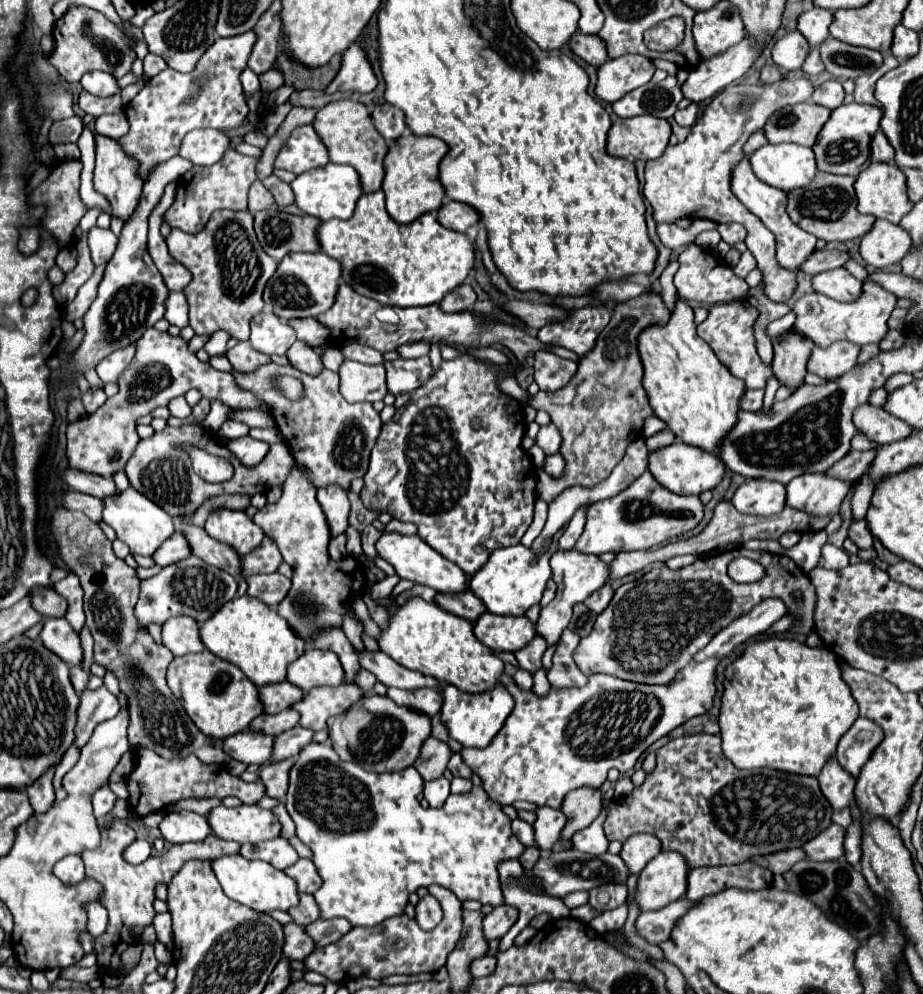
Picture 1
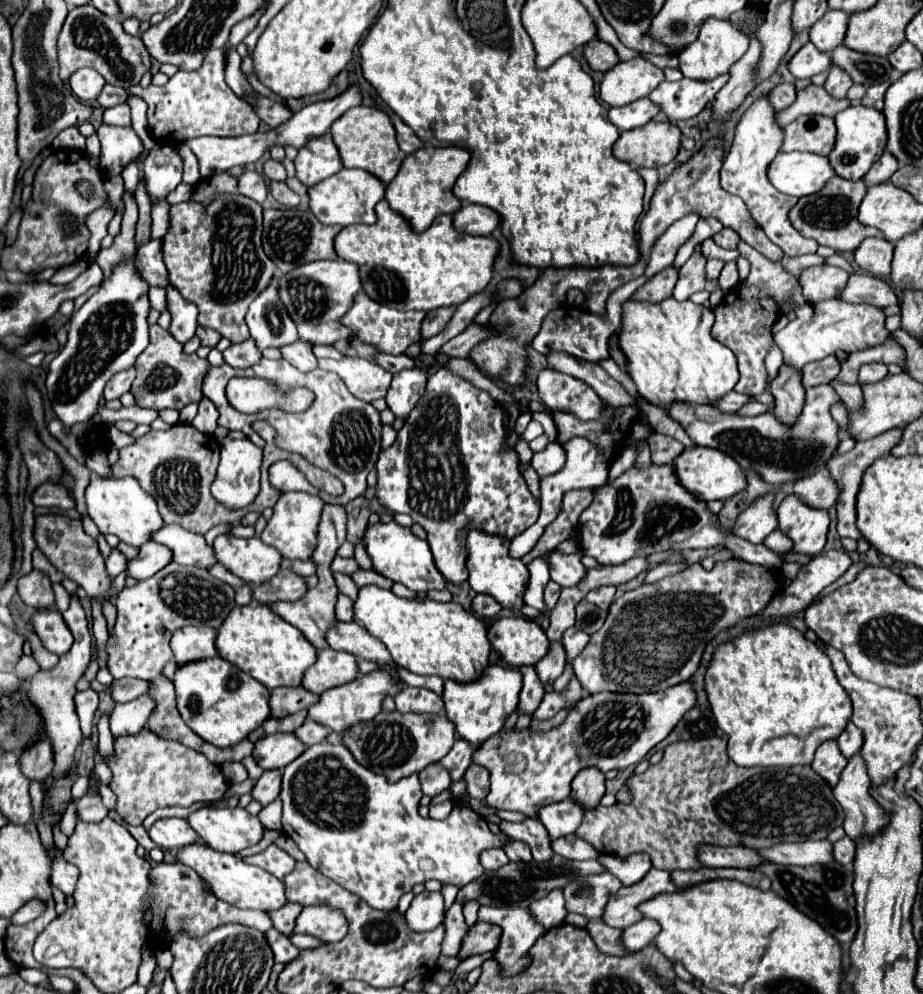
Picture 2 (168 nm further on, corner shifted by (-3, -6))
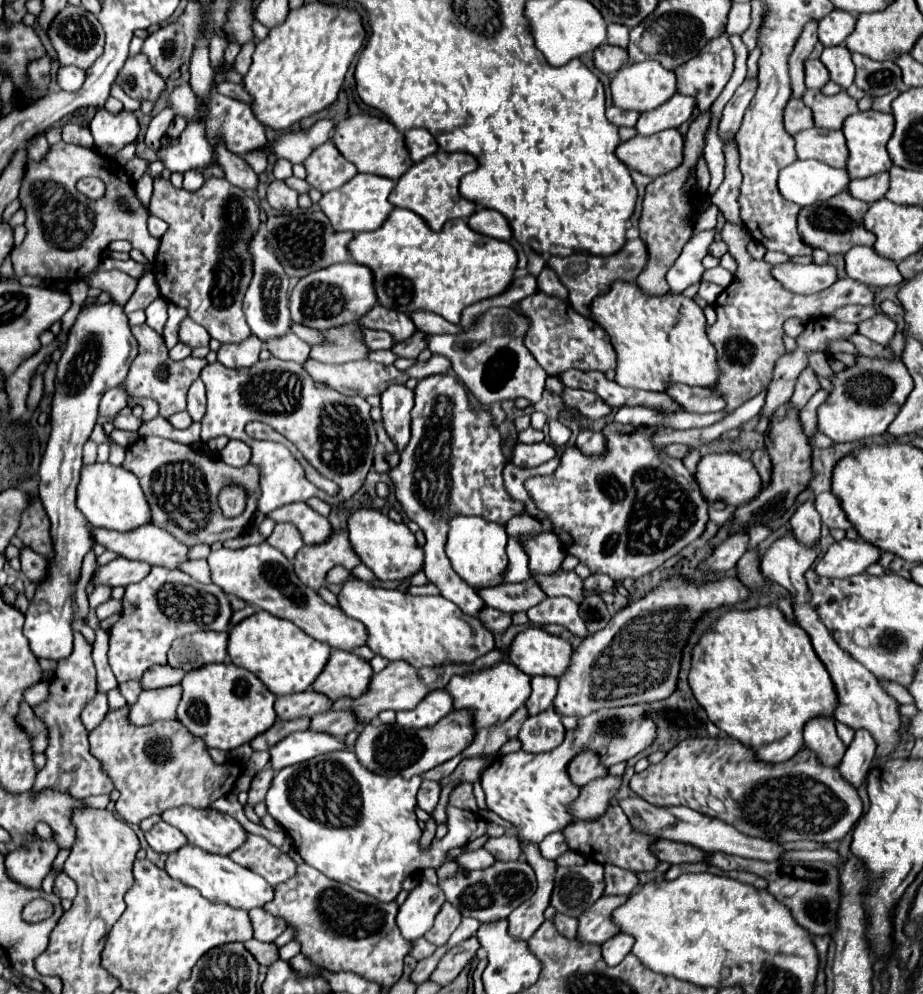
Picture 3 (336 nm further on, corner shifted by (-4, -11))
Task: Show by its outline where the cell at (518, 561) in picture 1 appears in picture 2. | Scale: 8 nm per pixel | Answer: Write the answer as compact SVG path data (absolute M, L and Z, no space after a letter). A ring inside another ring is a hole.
M469 529L465 537L465 547L467 547L467 569L469 569L469 585L477 593L485 593L495 597L505 609L519 611L523 607L523 593L527 589L529 581L529 571L523 565L521 559L513 559L507 551L509 539L501 535L487 533L483 529Z

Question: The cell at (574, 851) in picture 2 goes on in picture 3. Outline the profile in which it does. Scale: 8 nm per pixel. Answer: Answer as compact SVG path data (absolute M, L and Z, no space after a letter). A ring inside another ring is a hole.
M554 832L554 834L548 834L542 842L540 842L540 852L544 858L548 860L556 860L560 854L568 852L568 844L564 840L564 834L562 832Z

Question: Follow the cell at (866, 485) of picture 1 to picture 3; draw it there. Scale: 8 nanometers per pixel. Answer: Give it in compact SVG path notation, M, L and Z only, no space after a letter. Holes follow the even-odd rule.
M812 354L808 362L810 362L812 370L816 372L816 376L822 376L822 378L828 378L828 380L834 376L834 370L830 368L828 358L824 354Z

